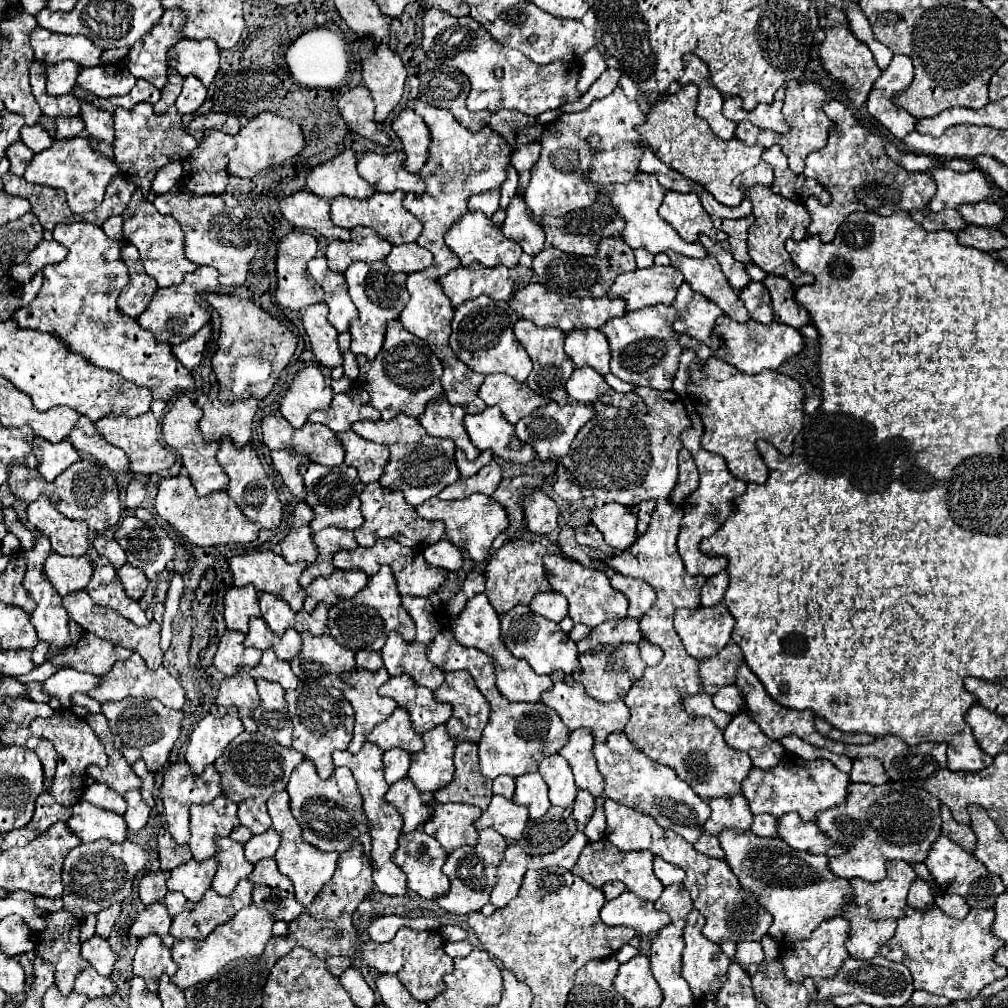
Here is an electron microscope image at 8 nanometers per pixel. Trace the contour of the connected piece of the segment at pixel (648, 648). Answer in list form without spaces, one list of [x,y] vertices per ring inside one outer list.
[[[641,639],[641,641],[639,641],[639,649],[641,649],[641,659],[643,659],[647,665],[657,665],[657,663],[661,661],[661,657],[663,657],[663,651],[661,651],[657,645],[649,643],[647,639]]]

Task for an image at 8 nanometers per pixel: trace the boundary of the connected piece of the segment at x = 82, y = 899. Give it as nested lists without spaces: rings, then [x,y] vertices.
[[[99,839],[95,843],[81,843],[67,855],[63,865],[65,893],[61,899],[65,903],[65,909],[71,911],[75,917],[83,919],[91,913],[99,913],[113,903],[121,903],[131,895],[133,881],[137,873],[141,873],[145,867],[147,851],[131,841],[107,843],[107,839]]]

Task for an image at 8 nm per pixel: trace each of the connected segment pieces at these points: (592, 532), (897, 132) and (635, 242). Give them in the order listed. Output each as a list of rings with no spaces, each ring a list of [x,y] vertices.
[[[595,525],[579,527],[579,529],[575,531],[575,535],[577,535],[577,543],[579,543],[579,545],[587,545],[587,547],[599,551],[603,557],[611,557],[611,555],[617,555],[617,553],[623,552],[619,549],[609,547],[609,545],[603,541],[603,535],[601,535],[601,531],[599,531]]]
[[[893,55],[889,67],[875,81],[869,99],[867,111],[869,115],[887,127],[897,139],[903,139],[907,133],[915,131],[917,119],[895,105],[895,95],[903,93],[913,79],[913,65],[907,55]]]
[[[639,173],[633,177],[631,183],[627,185],[609,185],[609,187],[603,187],[603,193],[609,195],[613,207],[617,209],[619,217],[625,219],[625,229],[623,229],[623,239],[625,243],[631,247],[631,249],[647,249],[651,253],[665,253],[665,251],[675,251],[679,255],[685,255],[685,257],[697,257],[697,259],[703,259],[707,255],[707,249],[701,245],[701,243],[685,243],[679,233],[665,221],[659,217],[657,209],[663,201],[663,195],[665,195],[665,189],[657,183],[655,175],[647,175],[647,173]]]

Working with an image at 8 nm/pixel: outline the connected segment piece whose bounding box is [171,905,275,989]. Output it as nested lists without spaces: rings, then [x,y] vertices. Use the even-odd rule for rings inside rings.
[[[251,905],[251,907],[245,907],[243,911],[239,911],[229,923],[219,925],[207,939],[183,939],[183,941],[177,941],[173,945],[173,949],[171,949],[171,957],[179,965],[179,971],[171,977],[171,981],[179,989],[187,989],[191,985],[201,983],[203,979],[211,979],[217,971],[221,971],[233,959],[259,957],[263,953],[267,941],[271,939],[273,923],[275,923],[275,919],[273,919],[271,913]]]

